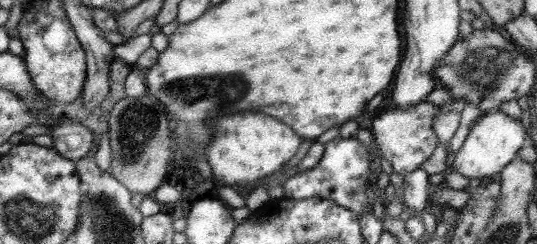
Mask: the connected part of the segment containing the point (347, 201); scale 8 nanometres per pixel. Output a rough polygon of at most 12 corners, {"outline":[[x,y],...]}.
{"outline":[[340,135],[283,199],[323,198],[358,218],[372,208],[369,154]]}

